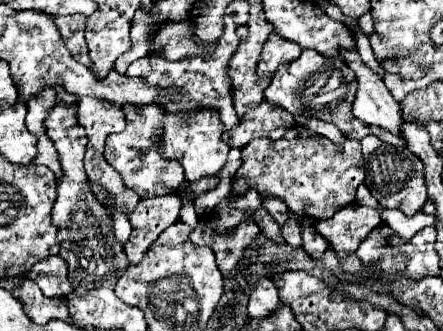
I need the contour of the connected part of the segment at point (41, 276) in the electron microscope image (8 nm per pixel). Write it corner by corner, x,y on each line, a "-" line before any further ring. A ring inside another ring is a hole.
59,255
35,263
27,271
27,277
33,279
47,297
67,297
71,293
71,285
67,281
67,263

